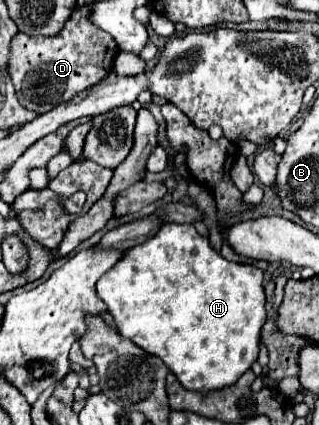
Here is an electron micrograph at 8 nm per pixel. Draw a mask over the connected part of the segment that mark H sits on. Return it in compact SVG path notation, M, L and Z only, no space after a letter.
M162 223L144 245L128 249L96 287L120 335L160 357L186 389L208 393L232 385L258 357L260 329L266 321L262 269L224 259L192 223Z

